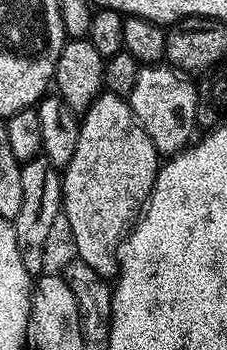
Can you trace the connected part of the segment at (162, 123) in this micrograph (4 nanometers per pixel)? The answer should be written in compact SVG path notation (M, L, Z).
M145 64L142 65L139 76L135 80L135 88L127 95L129 107L133 110L133 115L139 120L139 124L151 136L151 144L155 144L158 155L172 156L181 153L186 146L194 141L195 133L198 129L196 122L196 102L198 97L198 87L192 82L189 83L182 71L168 64Z

